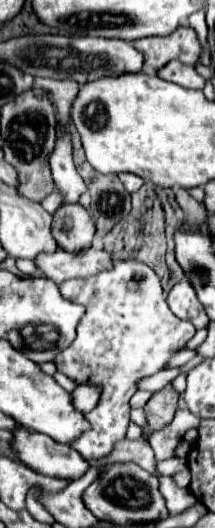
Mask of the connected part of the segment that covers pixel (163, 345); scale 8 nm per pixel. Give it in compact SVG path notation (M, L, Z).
M114 260L110 270L90 278L74 278L60 284L64 298L82 304L86 316L78 324L76 340L56 358L56 370L72 378L78 386L98 386L100 400L92 412L84 414L90 430L82 432L70 446L86 460L108 456L118 440L126 436L130 424L130 398L138 382L164 370L170 358L180 352L196 334L196 328L174 316L166 304L162 282L152 268L140 260Z

